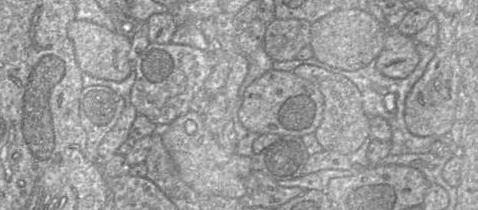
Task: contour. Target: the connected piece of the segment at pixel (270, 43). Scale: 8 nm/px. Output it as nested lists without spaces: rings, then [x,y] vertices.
[[[277,19],[267,24],[263,47],[274,62],[291,61],[296,59],[299,51],[311,43],[312,24],[302,19]]]

